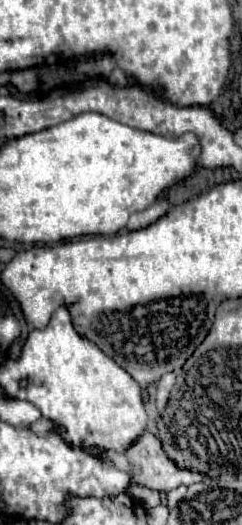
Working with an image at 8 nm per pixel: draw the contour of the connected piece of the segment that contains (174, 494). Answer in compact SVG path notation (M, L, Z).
M179 486L176 489L172 489L167 493L167 507L168 509L174 508L180 501L183 500L183 496L187 492L187 487L186 486Z

